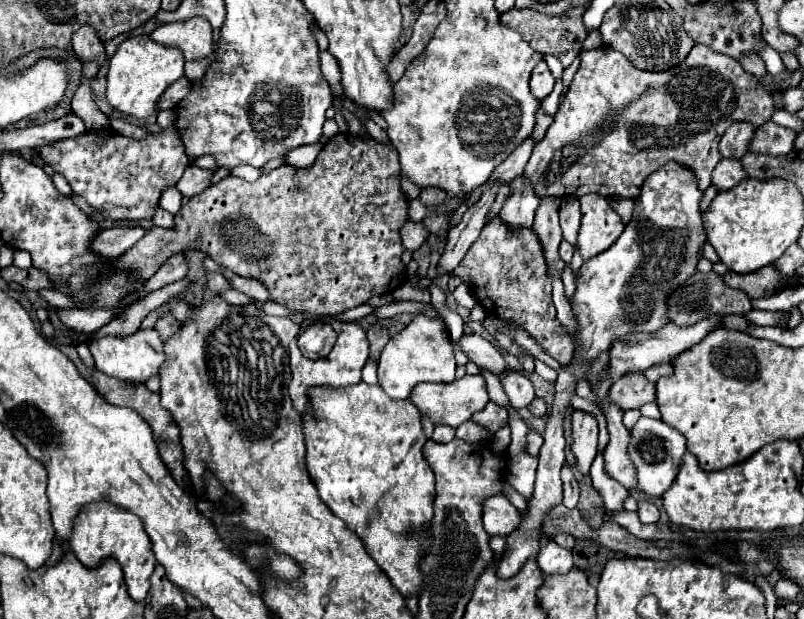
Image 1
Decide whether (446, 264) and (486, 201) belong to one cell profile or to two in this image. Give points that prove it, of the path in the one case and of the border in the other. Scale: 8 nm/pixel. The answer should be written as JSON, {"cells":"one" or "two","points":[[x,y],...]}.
{"cells":"one","points":[[449,261]]}

